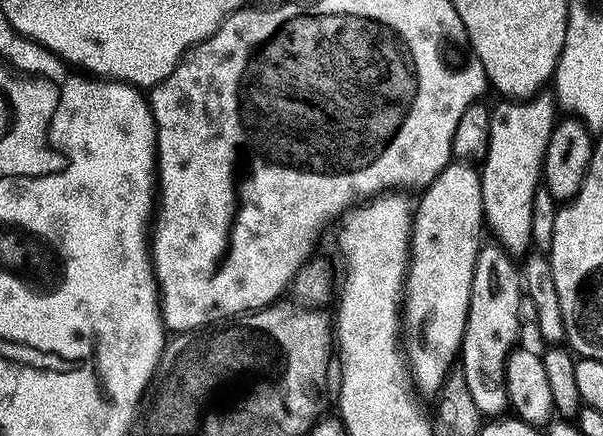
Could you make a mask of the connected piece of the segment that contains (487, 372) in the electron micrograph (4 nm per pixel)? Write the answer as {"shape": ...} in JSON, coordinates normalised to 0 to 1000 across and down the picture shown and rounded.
{"shape":[[[803,557],[791,583],[784,628],[778,720],[771,739],[765,800],[765,851],[791,922],[791,940],[798,940],[808,959],[833,956],[844,936],[841,823],[862,787],[861,695],[869,695],[869,688],[871,663],[864,649],[862,608],[847,580],[829,569],[826,560]]]}

